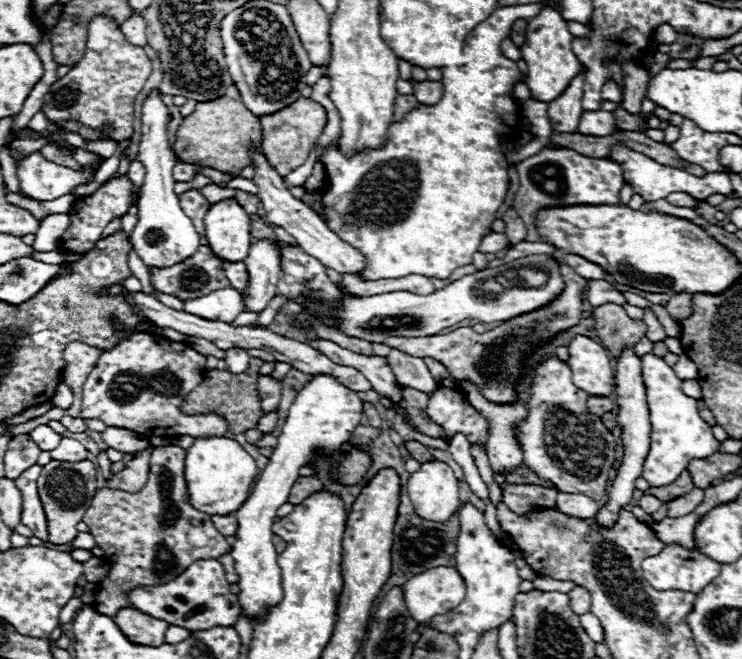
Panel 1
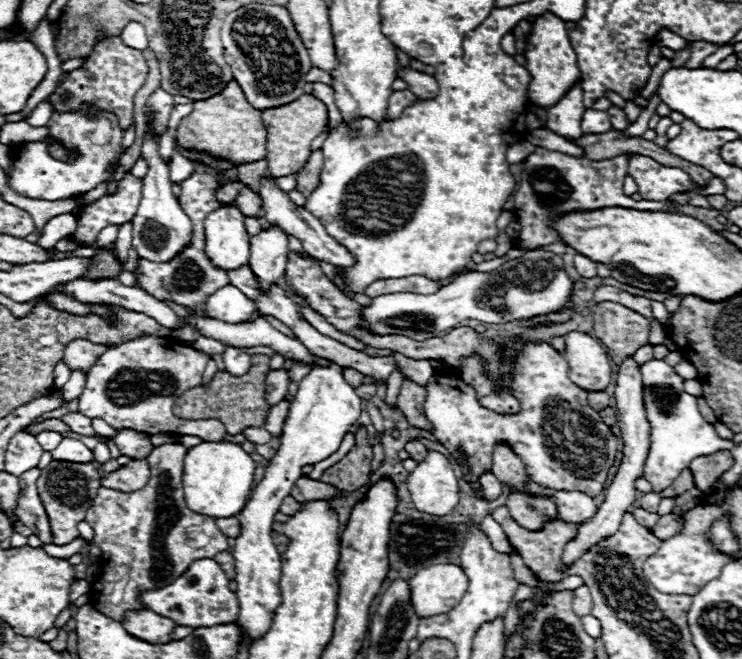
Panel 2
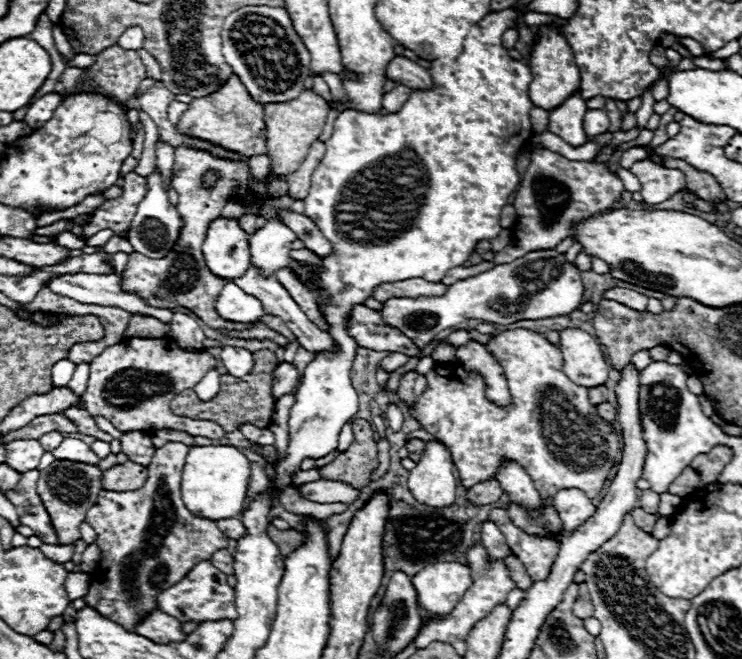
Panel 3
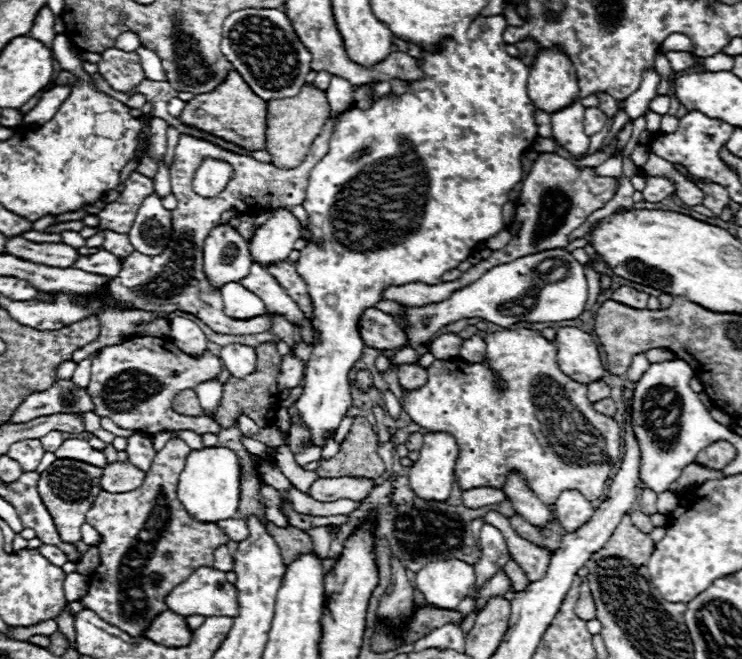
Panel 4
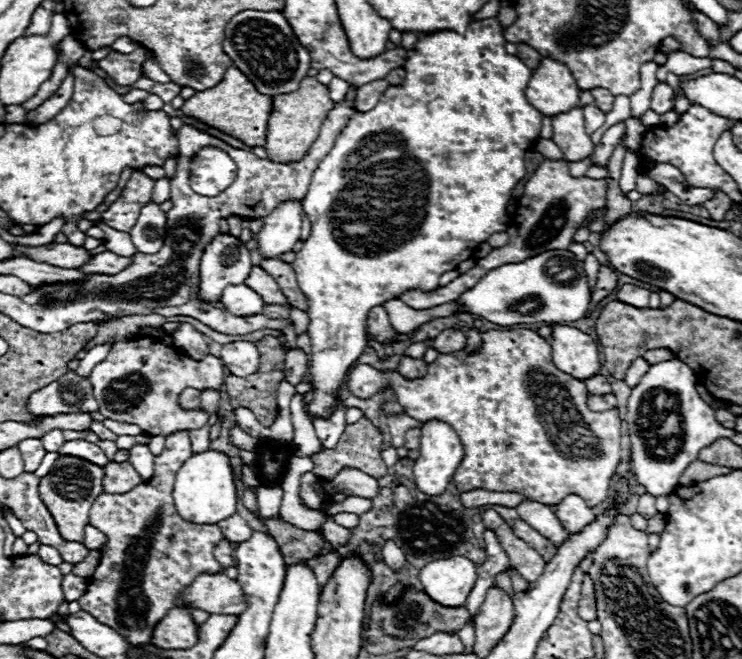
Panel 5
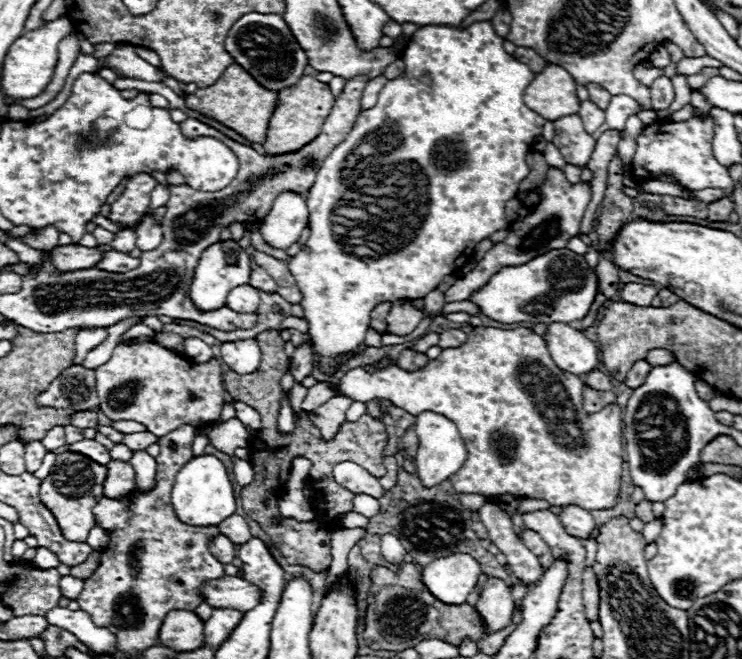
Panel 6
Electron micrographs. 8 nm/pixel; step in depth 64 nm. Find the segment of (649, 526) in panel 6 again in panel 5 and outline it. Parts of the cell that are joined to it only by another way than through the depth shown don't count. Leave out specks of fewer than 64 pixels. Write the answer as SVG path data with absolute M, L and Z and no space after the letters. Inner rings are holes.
M657 513L654 517L648 520L647 534L661 533L666 526L666 518L664 514Z

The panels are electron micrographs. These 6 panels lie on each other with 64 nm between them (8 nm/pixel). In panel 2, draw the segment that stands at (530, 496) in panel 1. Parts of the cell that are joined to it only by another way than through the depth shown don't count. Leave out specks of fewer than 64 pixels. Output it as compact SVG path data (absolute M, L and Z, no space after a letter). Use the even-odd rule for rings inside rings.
M512 490L506 502L510 516L524 528L536 530L542 526L546 518L556 518L556 504L552 496L542 494L522 494L520 490Z

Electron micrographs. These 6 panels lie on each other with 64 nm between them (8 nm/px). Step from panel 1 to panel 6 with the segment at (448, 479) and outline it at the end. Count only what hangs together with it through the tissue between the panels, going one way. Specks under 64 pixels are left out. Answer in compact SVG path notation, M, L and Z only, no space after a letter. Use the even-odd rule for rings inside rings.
M424 412L416 418L416 434L418 434L418 454L414 458L414 466L416 466L416 474L420 478L420 482L424 482L426 488L434 488L440 486L444 480L448 480L452 474L458 472L458 468L464 464L466 460L466 446L458 434L458 428L444 418L442 414L434 414L434 412Z

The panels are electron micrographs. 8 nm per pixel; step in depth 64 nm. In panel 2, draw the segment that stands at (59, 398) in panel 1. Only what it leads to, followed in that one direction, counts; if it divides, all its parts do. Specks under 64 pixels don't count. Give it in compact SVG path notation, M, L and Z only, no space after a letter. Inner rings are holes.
M74 372L74 374L72 374L72 378L70 378L62 388L58 388L58 392L60 392L62 400L64 400L64 402L70 402L70 400L78 398L78 396L82 394L84 380L86 380L86 376L84 376L82 372Z

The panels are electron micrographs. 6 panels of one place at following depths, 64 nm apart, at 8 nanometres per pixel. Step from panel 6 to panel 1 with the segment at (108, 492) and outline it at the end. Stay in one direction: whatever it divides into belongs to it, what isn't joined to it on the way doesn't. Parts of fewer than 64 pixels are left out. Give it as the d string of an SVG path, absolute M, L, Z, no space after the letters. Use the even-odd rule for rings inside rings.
M152 444L138 452L134 456L134 460L130 460L126 464L126 468L118 474L114 474L106 486L112 490L124 490L124 492L138 492L140 488L144 488L146 480L148 480L148 472L150 472L150 454L152 454Z

